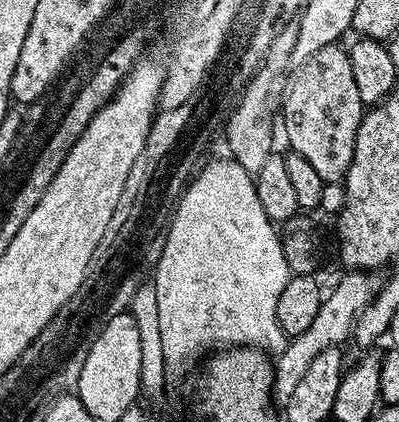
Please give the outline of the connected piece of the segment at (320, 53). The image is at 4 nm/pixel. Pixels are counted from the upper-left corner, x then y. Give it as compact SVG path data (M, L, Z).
M339 44L325 46L325 50L317 50L313 58L298 65L295 77L287 88L287 97L283 100L283 132L287 135L290 151L301 154L305 162L310 162L313 170L321 174L325 182L337 183L346 177L349 166L353 162L353 150L357 142L357 130L363 121L365 106L361 102L361 94L357 90L357 81L353 79L353 66L346 47Z

